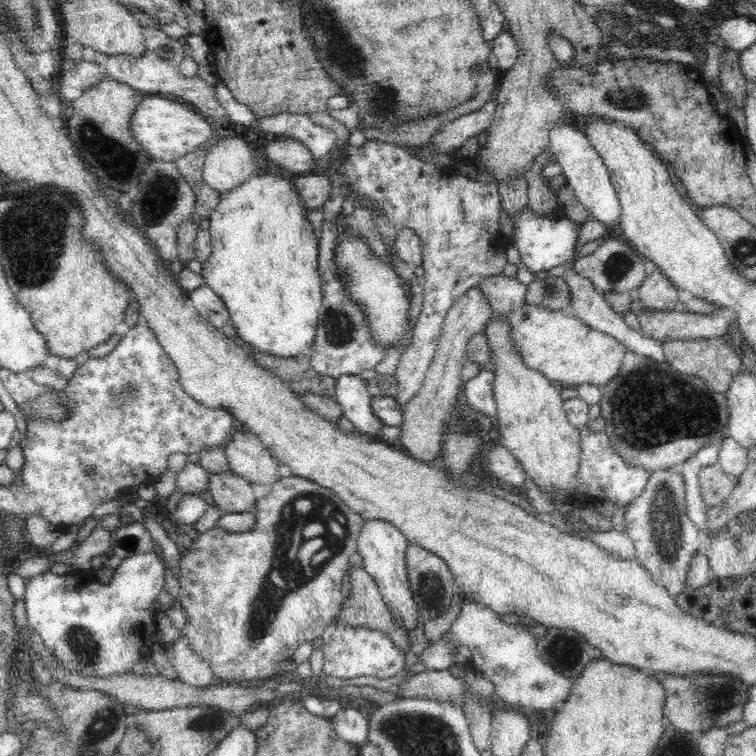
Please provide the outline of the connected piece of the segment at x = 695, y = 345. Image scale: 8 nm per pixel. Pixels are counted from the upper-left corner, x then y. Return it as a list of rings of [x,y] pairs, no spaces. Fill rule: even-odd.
[[[714,336],[693,337],[686,339],[672,339],[672,337],[663,340],[664,350],[666,350],[665,360],[682,374],[688,374],[704,379],[711,387],[719,393],[726,393],[732,379],[743,369],[742,360],[734,350],[726,344],[722,337]]]

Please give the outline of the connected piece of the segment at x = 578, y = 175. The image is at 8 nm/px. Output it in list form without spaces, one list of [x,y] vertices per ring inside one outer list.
[[[565,122],[550,124],[549,150],[562,167],[567,183],[576,195],[577,201],[589,212],[592,219],[602,222],[608,230],[614,230],[619,223],[620,208],[610,173],[598,151],[590,144],[586,133],[582,133]]]

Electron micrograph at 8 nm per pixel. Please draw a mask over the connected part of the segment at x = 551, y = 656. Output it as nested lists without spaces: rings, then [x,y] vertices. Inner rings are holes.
[[[548,628],[547,633],[542,637],[536,638],[538,645],[538,652],[542,660],[546,664],[550,664],[552,668],[555,668],[558,672],[569,676],[570,678],[576,678],[580,676],[580,672],[584,670],[584,666],[590,659],[594,659],[600,656],[600,649],[594,648],[588,641],[580,636],[575,630],[569,628]]]

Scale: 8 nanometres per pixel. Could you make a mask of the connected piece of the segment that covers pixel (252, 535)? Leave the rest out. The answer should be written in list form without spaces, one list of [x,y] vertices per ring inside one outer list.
[[[290,476],[282,478],[272,484],[267,493],[257,500],[258,513],[255,514],[255,525],[248,532],[232,532],[222,530],[217,526],[210,530],[199,533],[188,546],[180,552],[180,592],[176,598],[176,603],[184,609],[186,615],[186,626],[180,629],[180,634],[188,637],[188,644],[194,653],[204,659],[214,676],[222,680],[267,680],[278,672],[277,665],[290,658],[296,648],[303,642],[311,643],[316,638],[321,638],[324,628],[340,612],[343,604],[341,591],[344,575],[348,574],[350,568],[350,556],[357,551],[357,538],[360,534],[361,524],[364,518],[352,511],[335,493],[329,488],[320,486],[320,483],[311,482],[310,479]]]

